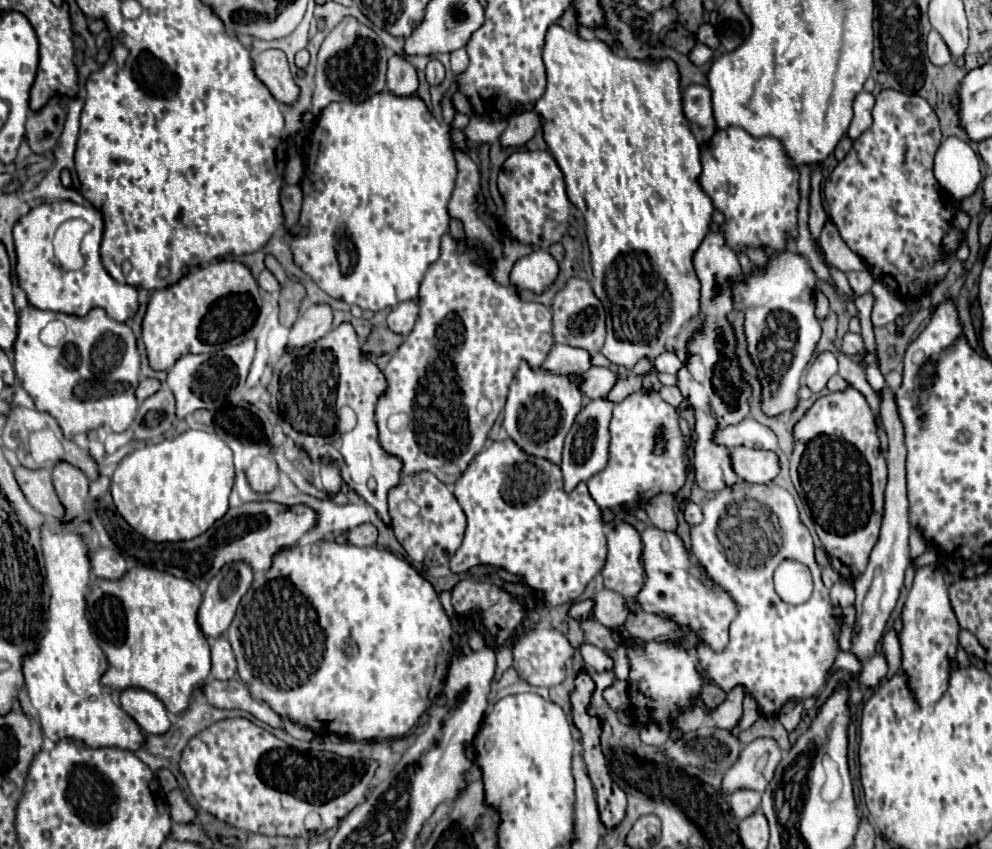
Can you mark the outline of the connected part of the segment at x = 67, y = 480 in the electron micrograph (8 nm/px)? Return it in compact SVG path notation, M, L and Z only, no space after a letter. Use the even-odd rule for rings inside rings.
M58 462L52 470L52 480L58 498L66 508L66 520L82 516L90 484L84 472L68 462Z

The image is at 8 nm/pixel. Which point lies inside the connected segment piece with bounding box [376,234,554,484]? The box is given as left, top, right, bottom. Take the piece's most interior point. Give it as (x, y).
(449, 379)

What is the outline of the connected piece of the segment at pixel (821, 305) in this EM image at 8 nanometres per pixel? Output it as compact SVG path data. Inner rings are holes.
M816 290L816 294L814 294L816 298L816 318L818 320L824 320L826 318L826 314L828 314L828 298L822 294L822 290Z

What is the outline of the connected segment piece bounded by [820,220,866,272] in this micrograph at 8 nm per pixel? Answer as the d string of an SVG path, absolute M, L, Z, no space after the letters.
M826 220L824 228L822 228L822 236L820 236L820 244L822 250L826 254L826 262L830 262L832 266L836 266L842 272L850 272L850 270L866 270L864 262L860 260L860 256L856 256L846 244L844 240L840 240L840 234L836 230L836 226Z

